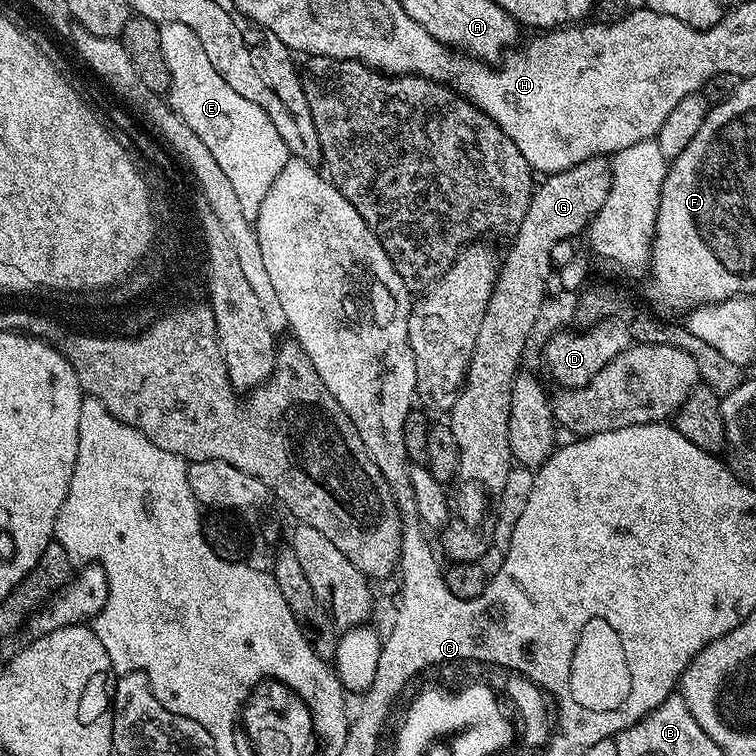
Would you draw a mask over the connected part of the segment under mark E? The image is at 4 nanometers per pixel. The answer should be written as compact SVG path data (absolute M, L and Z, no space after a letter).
M170 22L160 25L160 37L162 38L162 58L166 58L166 66L170 70L170 86L166 93L166 99L172 105L173 110L206 142L210 154L214 154L214 162L222 166L222 174L230 178L230 186L234 186L234 194L238 194L238 203L246 214L246 218L255 221L256 212L262 206L262 198L266 198L266 190L274 186L274 178L282 174L282 166L290 159L289 148L282 138L282 134L275 129L274 122L267 116L266 110L255 105L247 98L242 98L238 90L233 90L226 78L214 70L210 58L206 58L206 50L202 50L202 42L198 42L198 34L190 30L182 22Z

